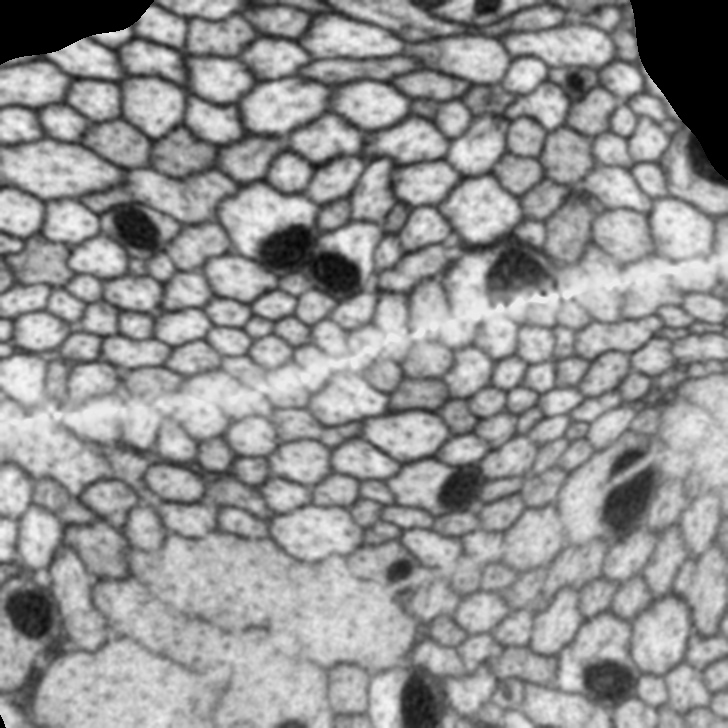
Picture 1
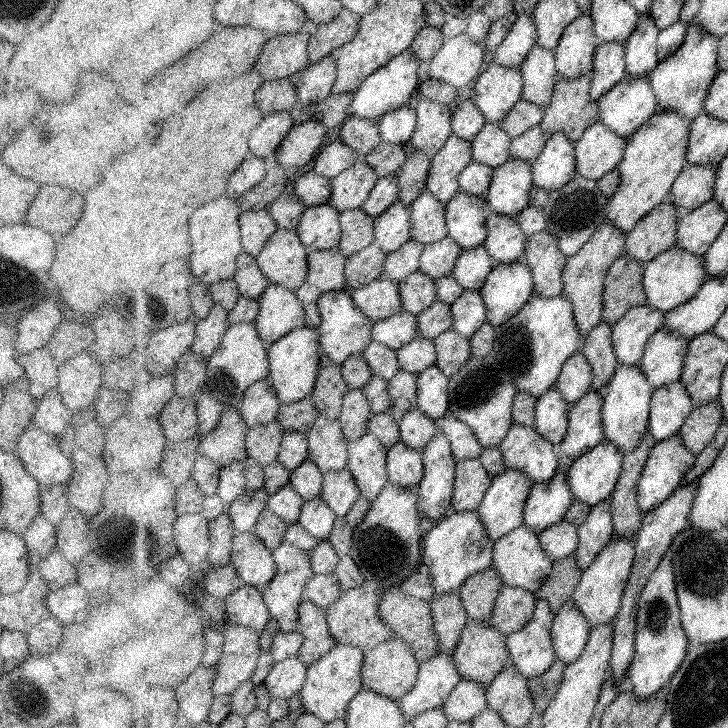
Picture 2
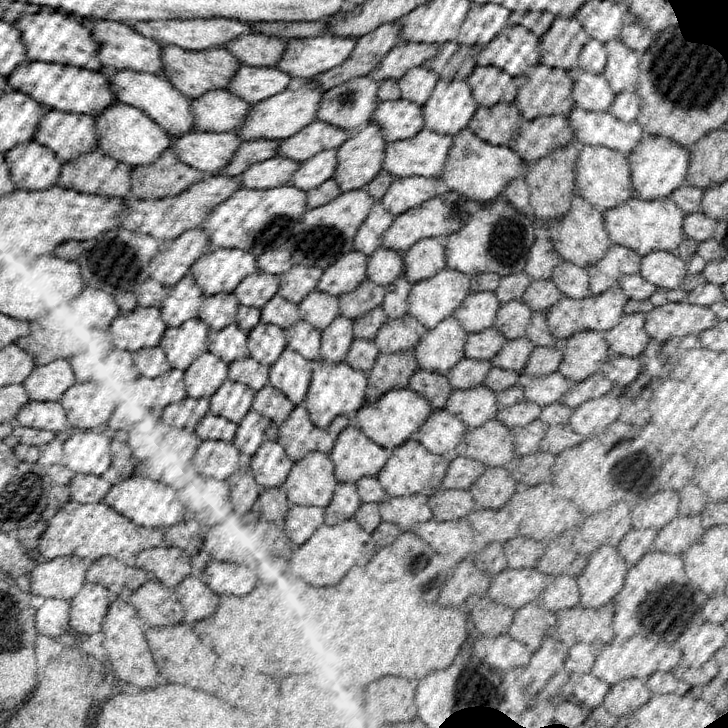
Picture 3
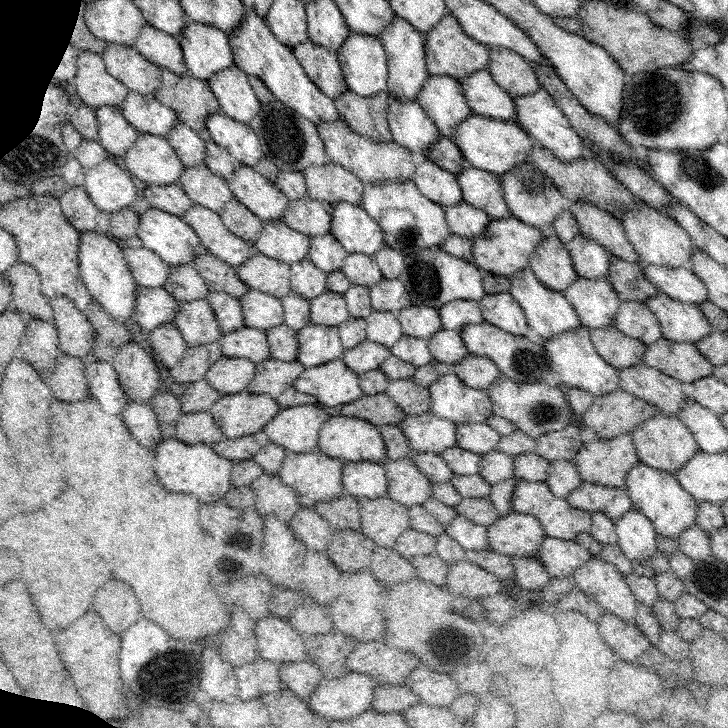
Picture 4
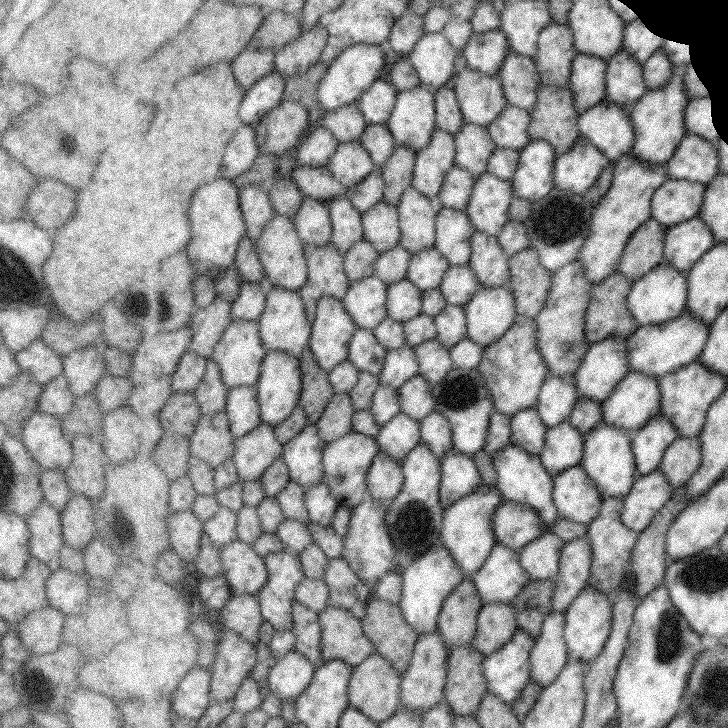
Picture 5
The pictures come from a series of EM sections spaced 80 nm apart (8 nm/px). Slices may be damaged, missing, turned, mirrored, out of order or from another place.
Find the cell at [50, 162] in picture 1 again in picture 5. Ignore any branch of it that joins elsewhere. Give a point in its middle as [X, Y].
[629, 207]

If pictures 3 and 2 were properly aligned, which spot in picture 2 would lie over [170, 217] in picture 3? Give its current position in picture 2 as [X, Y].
[578, 280]

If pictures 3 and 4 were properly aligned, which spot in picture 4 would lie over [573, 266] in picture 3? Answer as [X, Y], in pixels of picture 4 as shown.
[575, 467]

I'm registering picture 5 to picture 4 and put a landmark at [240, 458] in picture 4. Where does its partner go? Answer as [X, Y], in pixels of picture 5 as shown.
[245, 270]

